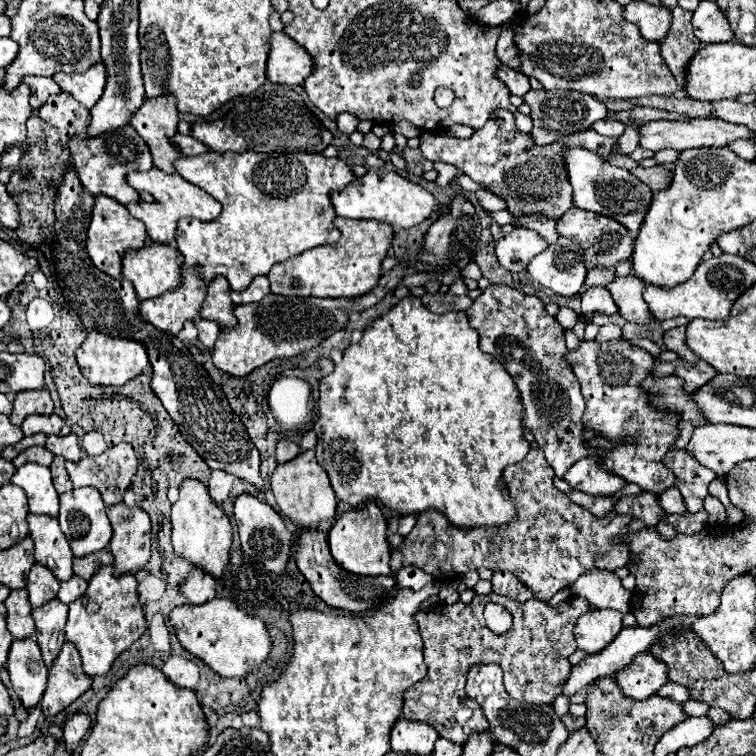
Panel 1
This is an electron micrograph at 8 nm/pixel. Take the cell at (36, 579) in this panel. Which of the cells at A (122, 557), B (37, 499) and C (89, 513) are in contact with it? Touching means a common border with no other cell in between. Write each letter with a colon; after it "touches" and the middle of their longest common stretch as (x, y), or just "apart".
A: apart
B: apart
C: apart

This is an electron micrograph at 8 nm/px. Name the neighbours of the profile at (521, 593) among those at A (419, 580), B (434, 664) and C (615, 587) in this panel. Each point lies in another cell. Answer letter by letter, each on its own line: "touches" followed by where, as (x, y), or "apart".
A: apart
B: touches (511, 598)
C: apart

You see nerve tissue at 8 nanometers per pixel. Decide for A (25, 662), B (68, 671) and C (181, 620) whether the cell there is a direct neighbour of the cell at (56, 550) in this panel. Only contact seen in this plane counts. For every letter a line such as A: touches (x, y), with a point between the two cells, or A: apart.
A: apart
B: apart
C: apart

